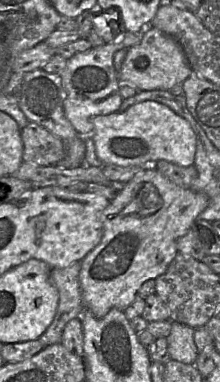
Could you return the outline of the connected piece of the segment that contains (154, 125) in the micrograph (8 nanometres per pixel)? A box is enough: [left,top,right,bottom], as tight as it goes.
[92,101,197,166]

